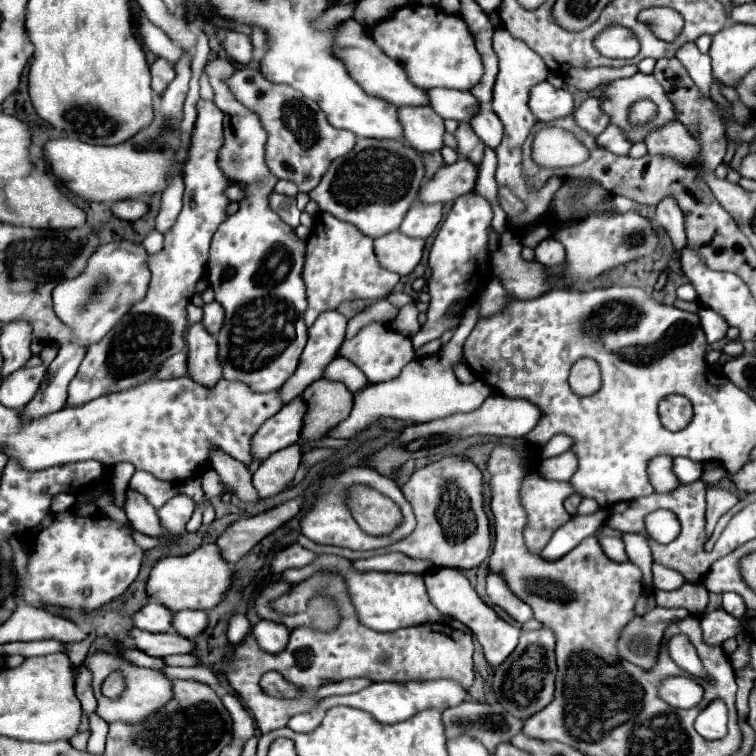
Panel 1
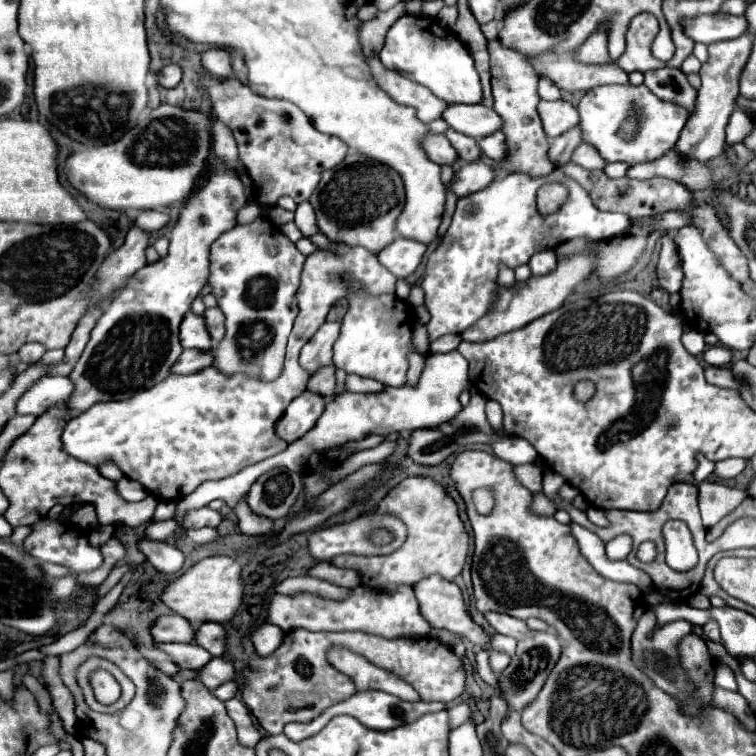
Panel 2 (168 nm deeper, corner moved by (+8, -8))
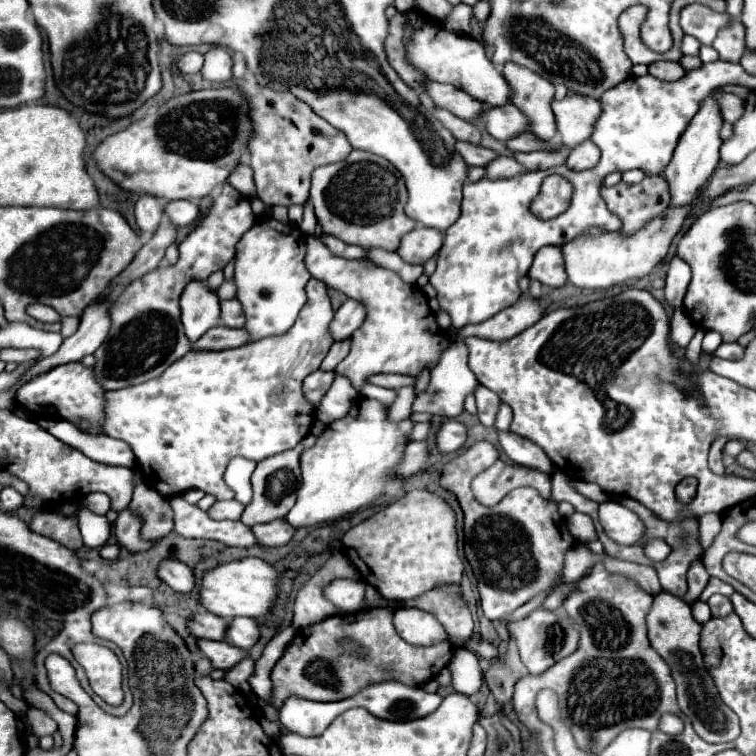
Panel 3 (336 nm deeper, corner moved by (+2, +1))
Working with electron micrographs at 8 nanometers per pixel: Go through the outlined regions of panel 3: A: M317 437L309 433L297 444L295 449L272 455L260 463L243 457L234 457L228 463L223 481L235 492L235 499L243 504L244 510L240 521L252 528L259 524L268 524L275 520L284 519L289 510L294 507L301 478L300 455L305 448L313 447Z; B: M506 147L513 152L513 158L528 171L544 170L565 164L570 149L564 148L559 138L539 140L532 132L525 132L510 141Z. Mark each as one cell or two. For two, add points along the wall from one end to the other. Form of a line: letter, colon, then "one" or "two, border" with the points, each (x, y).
A: two, border (258, 464), (251, 473), (250, 478), (252, 497), (244, 506)
B: two, border (563, 147), (561, 146), (553, 150), (513, 152)

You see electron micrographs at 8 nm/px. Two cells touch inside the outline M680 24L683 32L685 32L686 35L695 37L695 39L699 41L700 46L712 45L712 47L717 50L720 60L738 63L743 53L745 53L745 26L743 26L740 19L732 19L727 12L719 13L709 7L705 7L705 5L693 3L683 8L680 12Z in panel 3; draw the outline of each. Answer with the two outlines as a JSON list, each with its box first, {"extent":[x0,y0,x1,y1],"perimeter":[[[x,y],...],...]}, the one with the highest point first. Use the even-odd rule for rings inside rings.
[{"extent":[680,3,732,46],"perimeter":[[[693,3],[680,12],[681,29],[701,45],[711,46],[722,27],[732,20],[727,12],[719,13],[705,5]]]},{"extent":[712,19,746,63],"perimeter":[[[732,19],[721,28],[712,47],[717,50],[720,60],[738,63],[746,50],[745,36],[745,26],[740,19]]]}]

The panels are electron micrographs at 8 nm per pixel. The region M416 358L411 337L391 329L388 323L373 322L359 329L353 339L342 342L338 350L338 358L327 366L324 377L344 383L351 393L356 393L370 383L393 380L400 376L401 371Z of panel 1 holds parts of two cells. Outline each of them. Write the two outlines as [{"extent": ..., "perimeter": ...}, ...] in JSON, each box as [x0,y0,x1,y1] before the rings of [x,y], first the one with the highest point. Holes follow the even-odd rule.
[{"extent":[338,322,416,384],"perimeter":[[[373,322],[359,329],[353,339],[342,342],[338,355],[353,361],[365,373],[370,384],[399,377],[406,364],[416,358],[416,350],[411,337],[391,329],[388,323]]]},{"extent":[324,355,369,393],"perimeter":[[[340,355],[327,366],[324,377],[344,383],[351,393],[356,393],[369,384],[365,373],[356,364],[353,364],[353,361]]]}]

